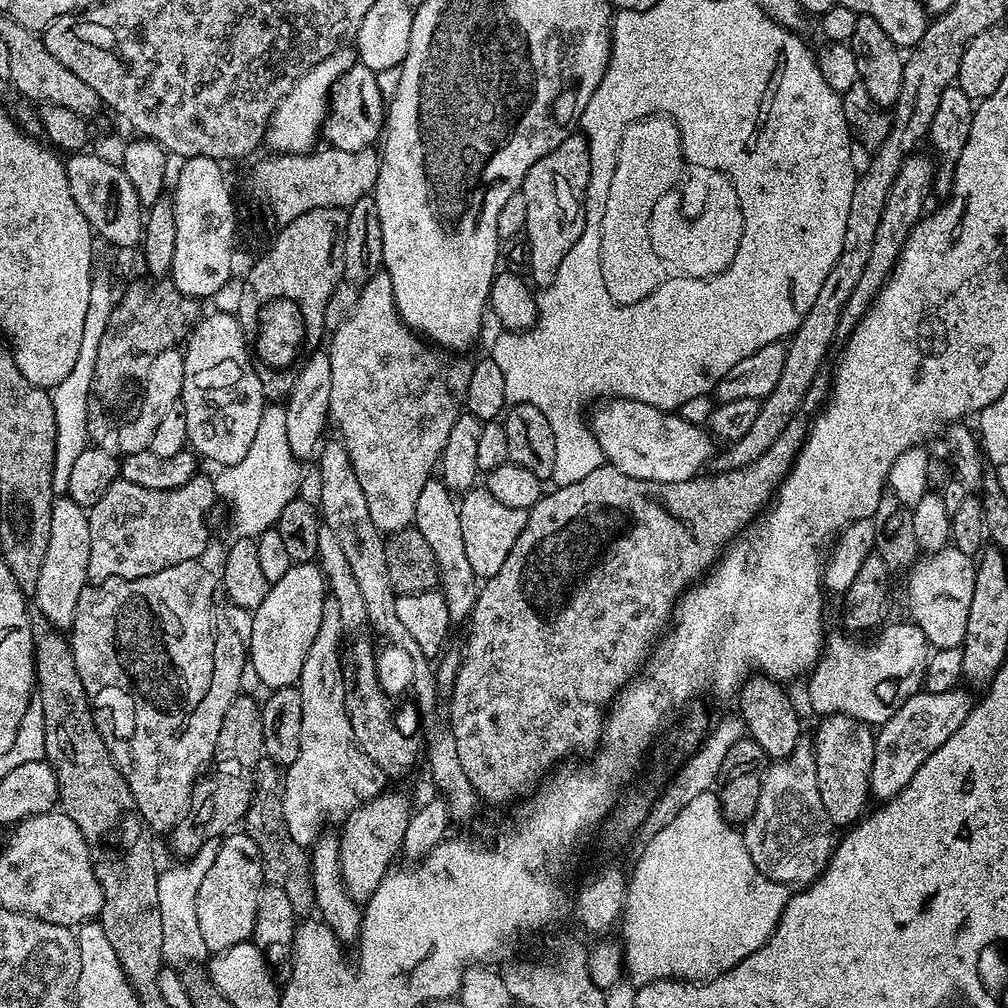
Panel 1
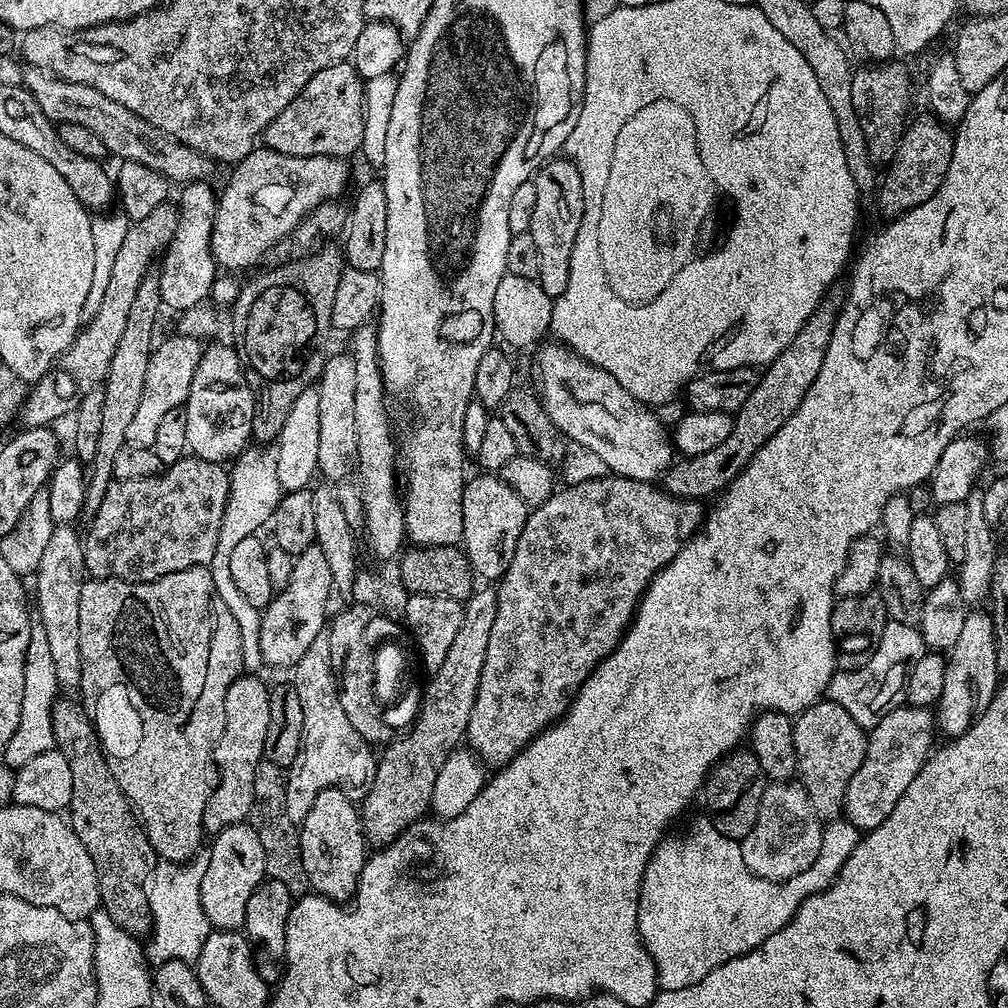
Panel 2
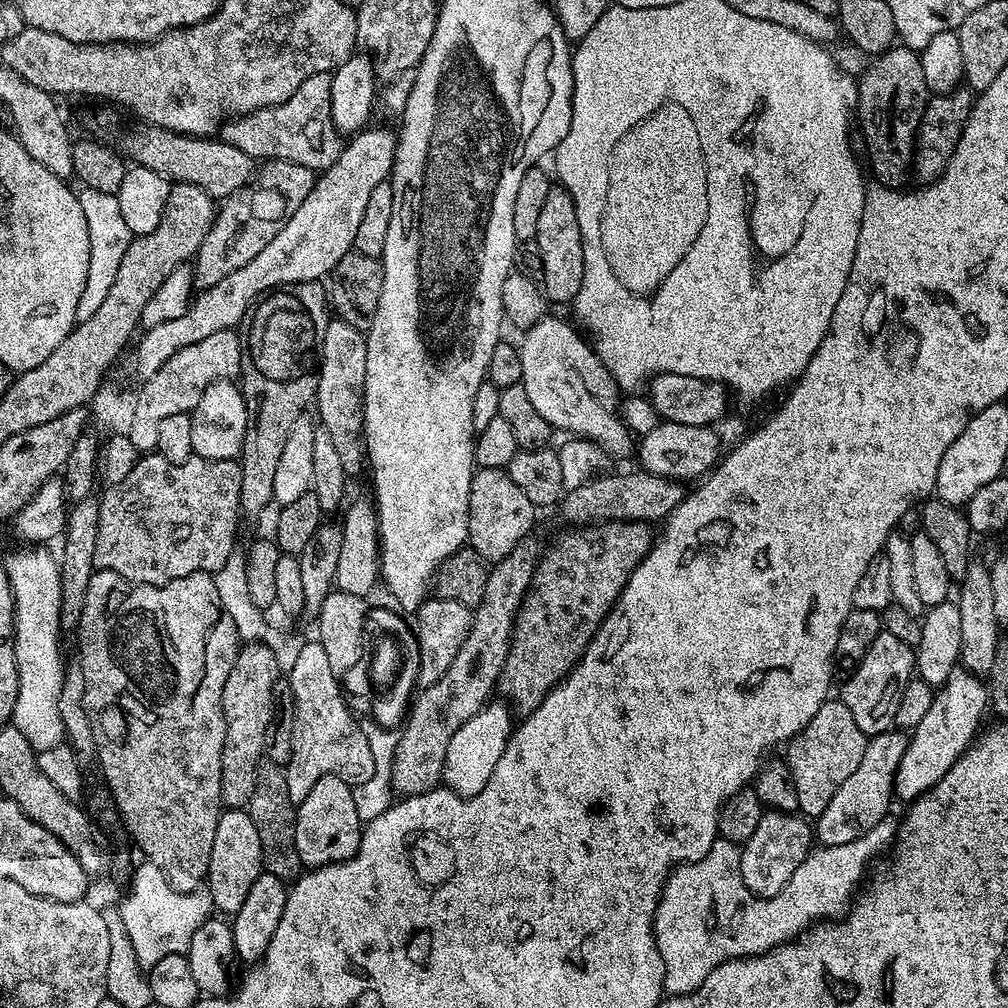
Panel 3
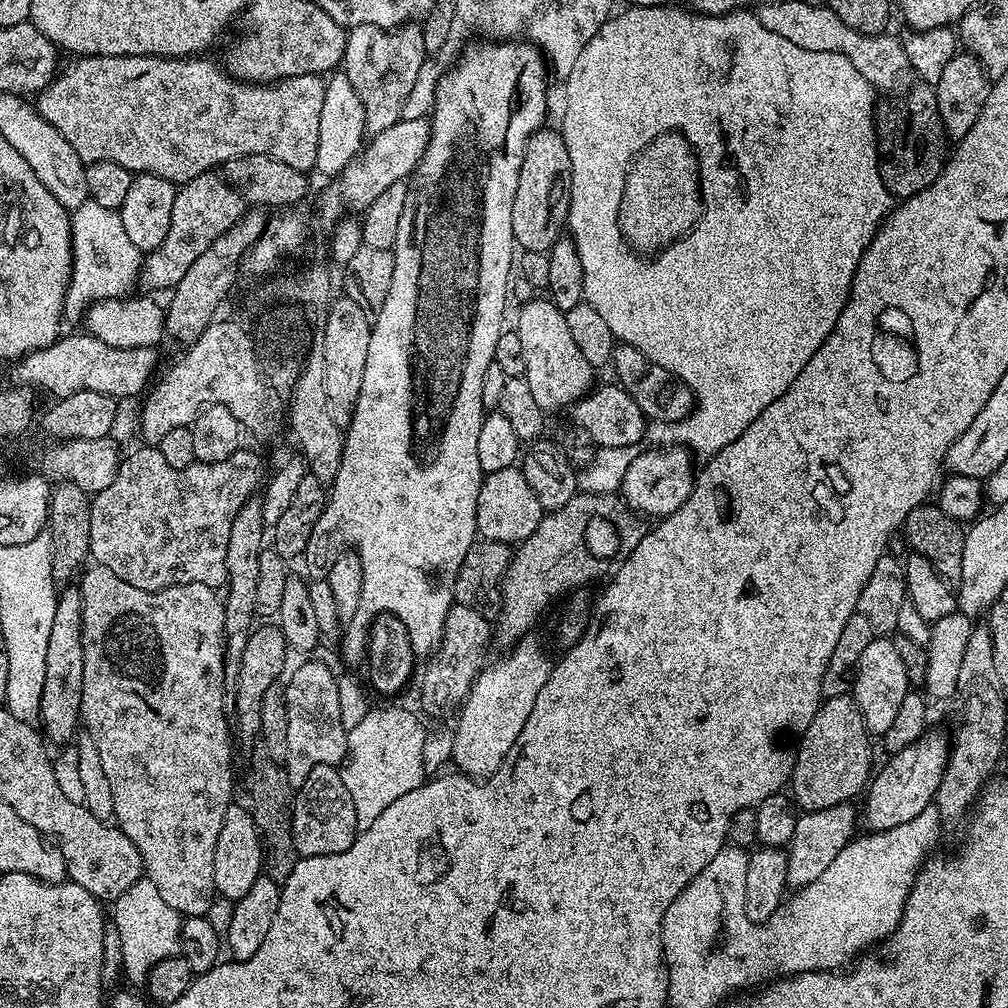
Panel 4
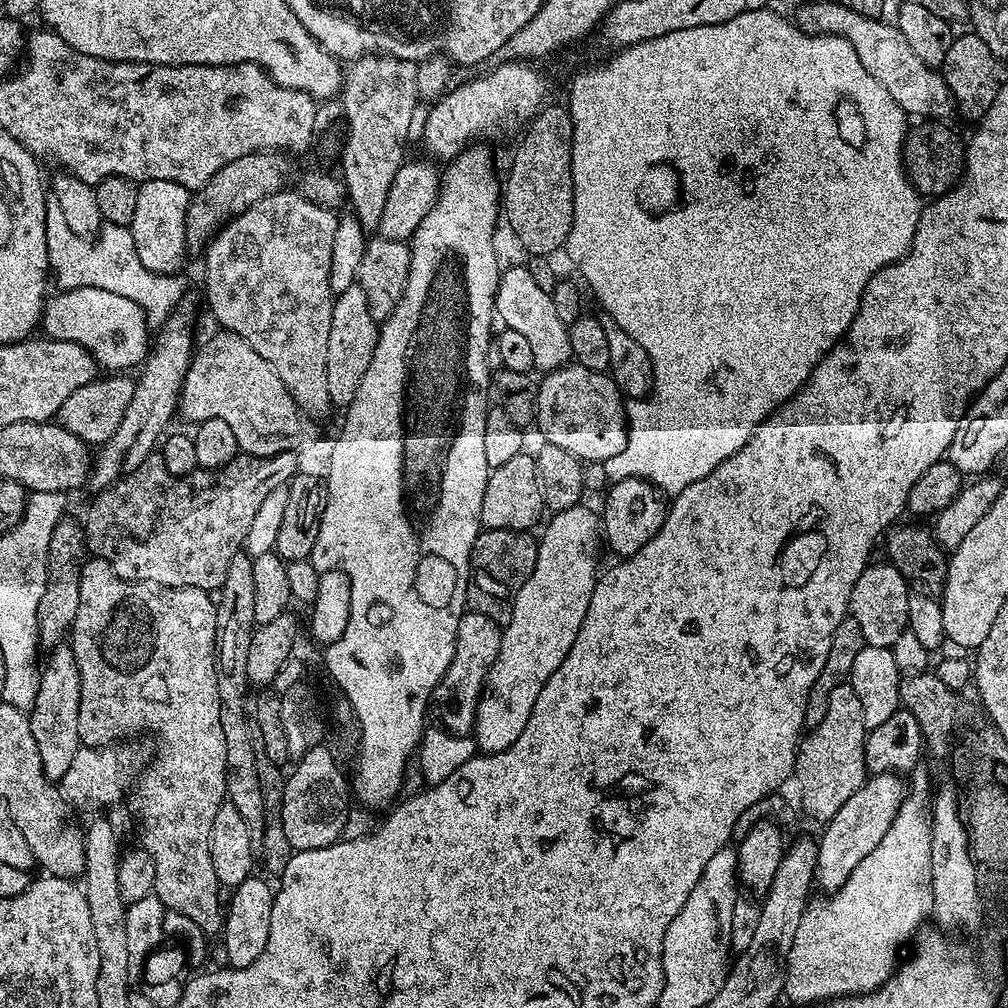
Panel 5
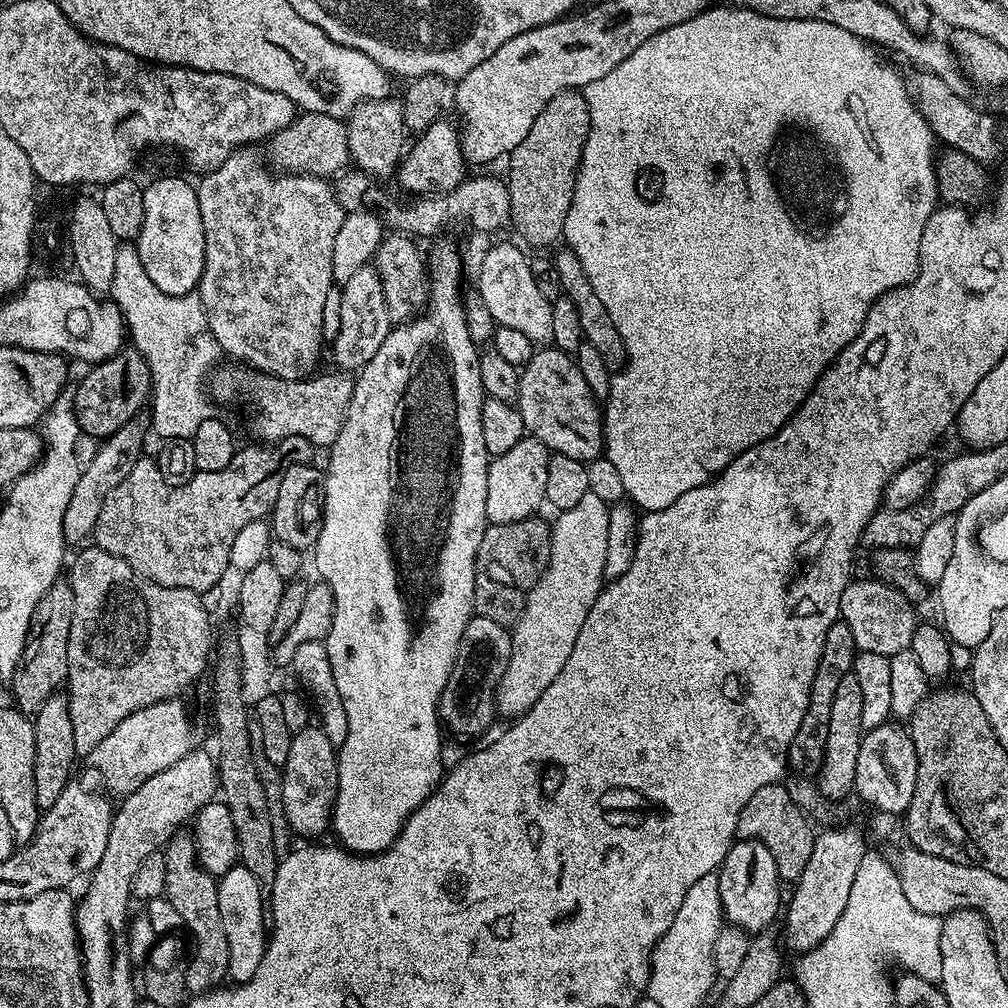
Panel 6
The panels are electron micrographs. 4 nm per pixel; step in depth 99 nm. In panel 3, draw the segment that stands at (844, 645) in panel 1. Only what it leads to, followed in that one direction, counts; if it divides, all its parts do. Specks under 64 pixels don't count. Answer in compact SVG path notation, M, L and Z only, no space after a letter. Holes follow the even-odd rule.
M883 630L878 634L878 638L874 638L874 646L870 646L866 658L862 658L859 666L845 679L848 681L845 682L844 693L842 693L846 710L850 710L854 722L858 722L858 730L862 730L865 736L871 738L887 732L893 727L898 702L902 698L902 690L907 686L909 680L913 679L915 667L916 653L906 642L898 642L898 638L894 638L894 634Z

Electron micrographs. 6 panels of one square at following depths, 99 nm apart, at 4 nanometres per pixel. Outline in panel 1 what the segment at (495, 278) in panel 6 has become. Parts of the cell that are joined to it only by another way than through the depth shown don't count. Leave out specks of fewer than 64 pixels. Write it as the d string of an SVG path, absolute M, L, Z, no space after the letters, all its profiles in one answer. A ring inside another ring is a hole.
M619 398L609 399L600 406L596 417L593 420L591 417L590 420L599 455L607 463L622 470L622 474L630 474L630 478L642 478L650 482L686 482L697 475L703 469L700 467L707 465L714 455L714 440L707 427L686 422L686 418L682 418L675 411L646 406L646 402Z

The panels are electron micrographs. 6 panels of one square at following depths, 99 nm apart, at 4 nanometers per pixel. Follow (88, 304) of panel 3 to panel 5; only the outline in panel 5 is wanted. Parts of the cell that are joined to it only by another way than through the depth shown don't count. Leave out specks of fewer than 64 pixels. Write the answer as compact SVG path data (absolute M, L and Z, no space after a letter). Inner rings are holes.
M54 199L48 200L46 244L50 276L57 284L57 289L69 292L75 288L97 288L110 290L110 294L122 294L122 298L130 298L130 302L138 302L138 306L142 306L144 317L152 326L162 325L177 311L176 303L188 288L183 275L163 276L142 266L138 250L134 250L131 227L105 223L93 240L79 236L70 230L70 226L66 226L66 218L62 218L62 206L58 206Z

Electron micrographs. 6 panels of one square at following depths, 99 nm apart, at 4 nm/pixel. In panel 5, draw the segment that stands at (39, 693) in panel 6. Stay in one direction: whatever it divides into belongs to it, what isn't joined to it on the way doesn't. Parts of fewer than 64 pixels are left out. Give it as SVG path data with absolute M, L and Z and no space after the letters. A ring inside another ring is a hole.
M64 518L50 539L46 588L38 605L37 634L39 647L51 650L69 635L74 618L78 614L78 590L82 583L82 566L90 559L84 529L70 518Z

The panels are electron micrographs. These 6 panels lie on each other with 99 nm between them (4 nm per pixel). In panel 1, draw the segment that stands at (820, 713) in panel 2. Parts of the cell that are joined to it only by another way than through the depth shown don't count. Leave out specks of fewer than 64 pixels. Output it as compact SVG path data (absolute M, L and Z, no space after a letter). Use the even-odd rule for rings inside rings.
M846 714L826 716L819 722L816 733L810 737L818 774L818 798L822 798L822 810L826 810L833 826L851 826L865 815L869 807L870 766L874 760L876 738L869 725Z

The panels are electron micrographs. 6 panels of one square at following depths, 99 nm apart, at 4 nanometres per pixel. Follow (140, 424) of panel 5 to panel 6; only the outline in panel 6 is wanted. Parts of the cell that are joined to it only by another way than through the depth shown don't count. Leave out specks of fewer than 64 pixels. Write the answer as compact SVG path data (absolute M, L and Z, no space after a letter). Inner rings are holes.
M134 419L126 426L122 426L113 436L101 439L99 441L100 449L89 458L88 464L83 465L77 486L67 503L66 514L62 517L62 530L64 531L65 545L80 546L85 543L84 540L93 535L98 522L98 513L102 511L102 502L106 502L106 494L134 470L134 466L145 455L144 452L144 428L140 425L139 419Z

